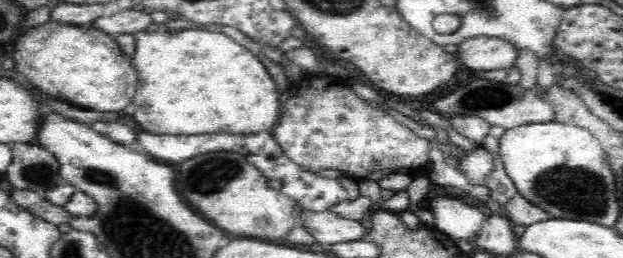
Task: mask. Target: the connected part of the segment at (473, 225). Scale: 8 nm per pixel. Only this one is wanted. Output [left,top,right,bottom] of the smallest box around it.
[427,192,486,241]

